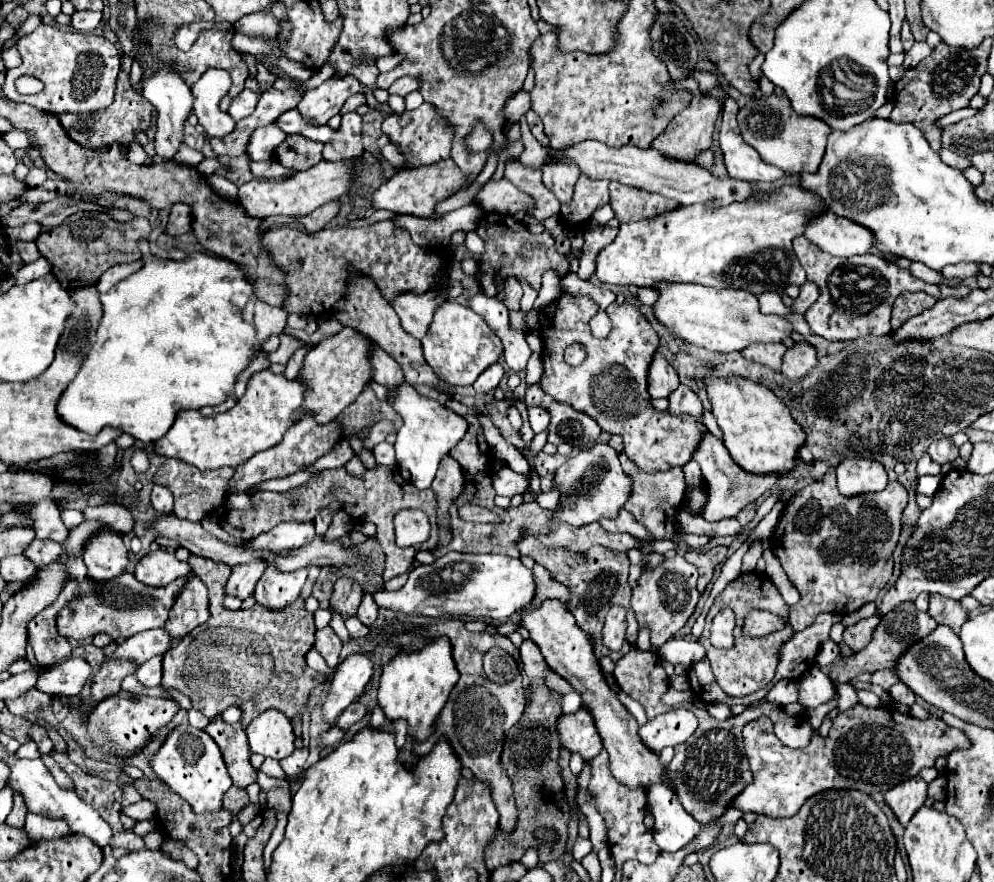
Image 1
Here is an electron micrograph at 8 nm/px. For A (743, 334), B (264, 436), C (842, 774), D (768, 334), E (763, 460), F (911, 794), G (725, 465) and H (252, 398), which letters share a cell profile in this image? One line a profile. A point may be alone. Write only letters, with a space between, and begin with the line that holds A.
A D
B H
C
E
F
G

